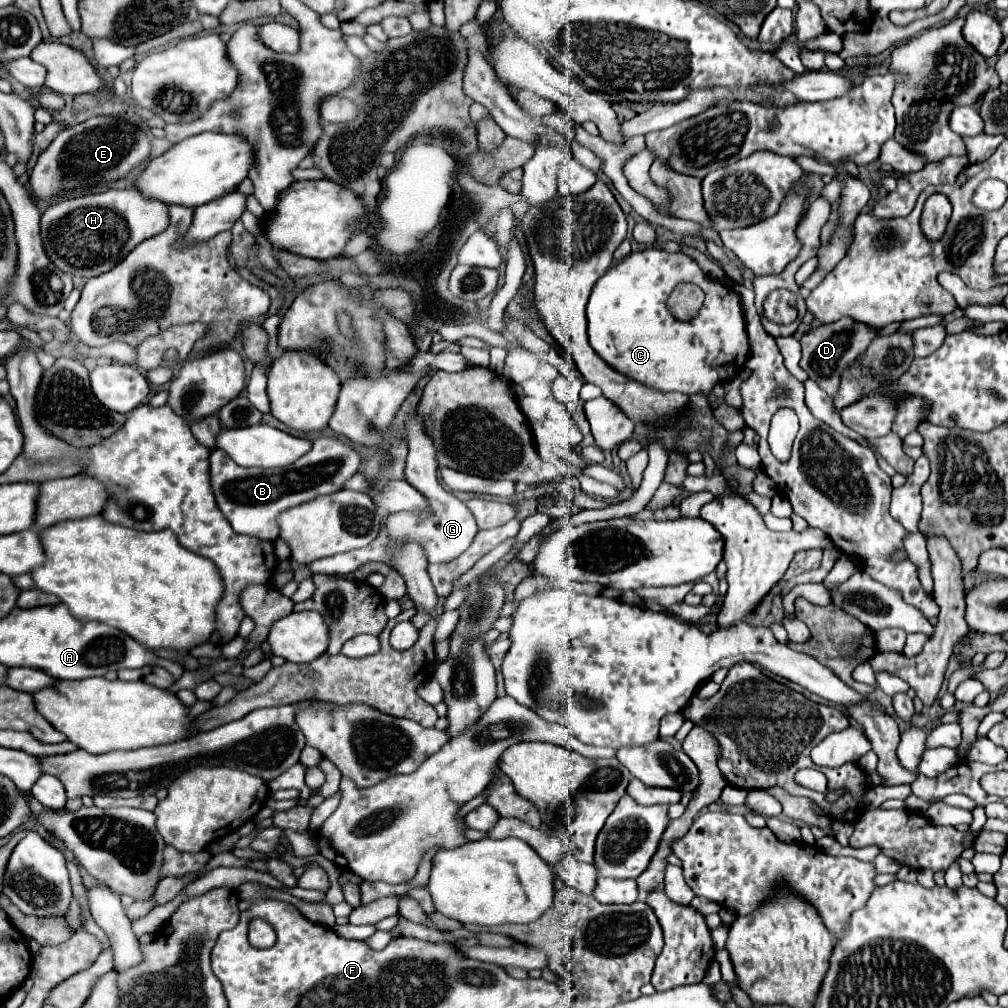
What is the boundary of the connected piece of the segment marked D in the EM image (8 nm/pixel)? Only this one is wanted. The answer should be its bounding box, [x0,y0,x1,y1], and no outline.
[800,318,882,396]

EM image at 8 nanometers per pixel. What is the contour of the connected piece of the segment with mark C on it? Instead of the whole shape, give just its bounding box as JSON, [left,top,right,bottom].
[588,248,748,394]

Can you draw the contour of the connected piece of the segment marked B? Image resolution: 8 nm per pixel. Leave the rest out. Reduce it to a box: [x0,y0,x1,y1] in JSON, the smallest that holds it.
[210,438,360,540]

